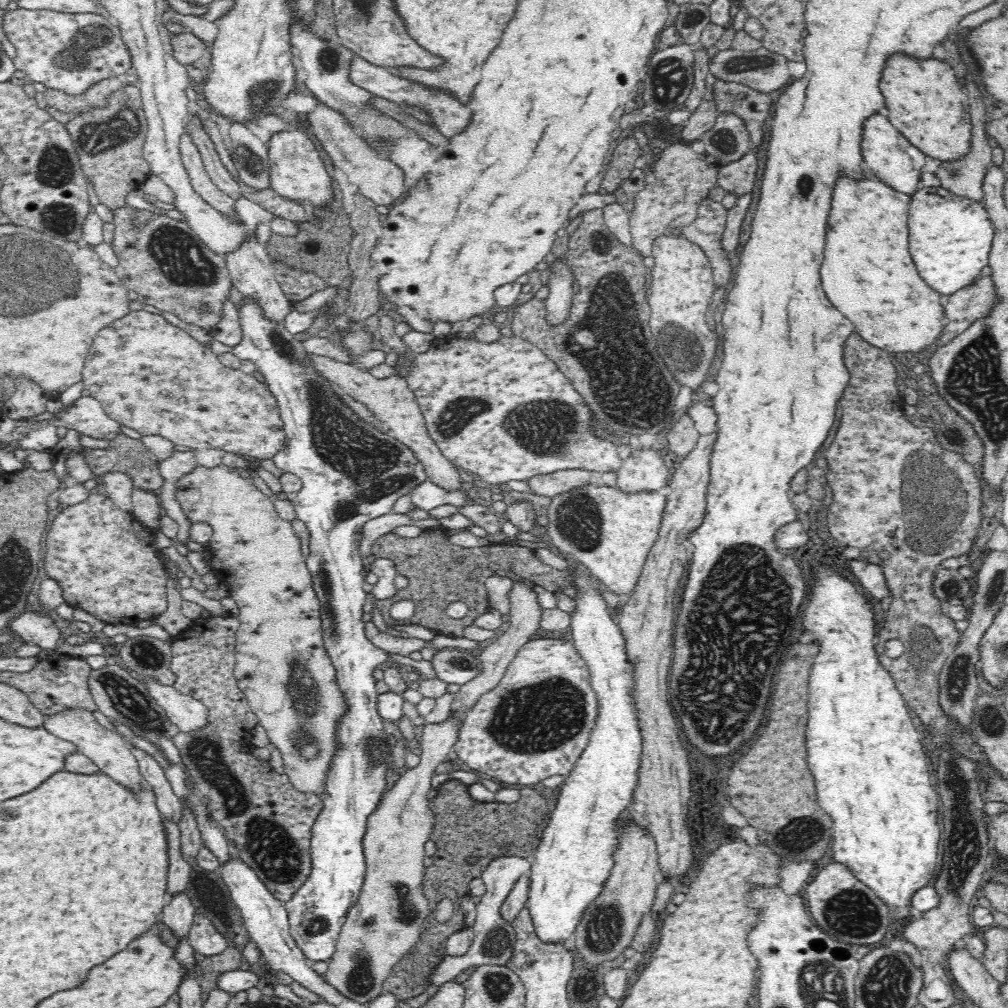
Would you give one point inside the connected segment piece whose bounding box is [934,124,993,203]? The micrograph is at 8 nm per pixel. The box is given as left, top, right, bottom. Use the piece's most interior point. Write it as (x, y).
(963, 177)

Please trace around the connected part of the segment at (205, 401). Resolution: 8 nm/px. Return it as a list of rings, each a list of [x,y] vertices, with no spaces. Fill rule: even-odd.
[[[144,309],[130,310],[126,316],[110,322],[108,326],[102,328],[94,336],[94,342],[89,349],[87,358],[85,359],[85,365],[83,368],[83,382],[84,388],[88,390],[88,394],[94,397],[106,410],[106,414],[112,420],[119,422],[122,426],[137,430],[144,436],[160,436],[167,438],[174,444],[180,444],[180,446],[187,446],[191,450],[202,450],[204,444],[210,446],[210,449],[221,449],[226,452],[233,452],[239,456],[248,456],[253,459],[271,459],[276,456],[281,449],[285,447],[287,438],[283,427],[283,420],[280,416],[280,407],[276,397],[270,392],[268,383],[257,374],[247,374],[236,368],[228,368],[226,365],[218,359],[218,356],[207,346],[203,345],[199,341],[196,341],[190,334],[184,330],[182,325],[176,323],[165,314],[155,314],[148,312]]]

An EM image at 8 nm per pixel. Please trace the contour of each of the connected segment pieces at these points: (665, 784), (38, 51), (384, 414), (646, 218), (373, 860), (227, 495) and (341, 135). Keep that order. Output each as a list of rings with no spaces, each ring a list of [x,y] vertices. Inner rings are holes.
[[[716,434],[701,435],[696,446],[684,457],[680,467],[672,474],[669,487],[670,494],[666,496],[660,530],[658,538],[652,544],[651,552],[647,554],[642,573],[637,581],[636,587],[632,594],[625,597],[621,606],[621,611],[616,619],[617,626],[624,637],[624,651],[626,659],[632,665],[634,671],[634,685],[629,691],[632,694],[634,709],[636,709],[636,723],[640,729],[640,739],[642,739],[642,752],[640,752],[640,768],[636,774],[636,788],[632,792],[632,802],[626,806],[627,812],[631,818],[652,835],[656,841],[657,851],[659,854],[659,869],[661,877],[670,878],[673,882],[678,883],[678,878],[683,876],[684,872],[690,868],[694,856],[692,856],[692,838],[690,830],[686,826],[688,818],[688,802],[692,798],[690,790],[690,764],[688,763],[688,754],[680,741],[680,727],[678,727],[678,718],[670,702],[668,702],[669,674],[673,663],[673,632],[675,628],[675,618],[677,617],[676,590],[680,584],[680,579],[684,576],[686,562],[680,558],[679,552],[682,550],[681,543],[689,538],[689,535],[702,524],[704,512],[706,510],[706,488],[710,482],[710,454],[714,446]]]
[[[4,10],[2,27],[8,40],[16,49],[16,56],[12,58],[17,70],[26,74],[26,79],[46,85],[47,88],[66,92],[68,95],[80,95],[100,80],[109,77],[124,76],[130,72],[130,56],[128,47],[121,38],[120,27],[108,16],[94,14],[70,14],[62,11],[50,10]]]
[[[307,353],[306,359],[312,363],[314,371],[326,377],[330,383],[334,383],[341,394],[346,393],[362,402],[362,404],[366,404],[375,414],[375,417],[391,430],[392,438],[398,439],[412,450],[414,457],[422,463],[426,480],[440,485],[440,488],[446,489],[446,491],[462,491],[461,488],[464,482],[460,477],[460,473],[428,435],[426,425],[424,425],[424,417],[420,412],[418,403],[416,403],[415,394],[410,390],[406,377],[394,373],[388,378],[378,379],[372,376],[369,371],[356,368],[352,364],[312,353]]]
[[[690,143],[687,144],[671,144],[662,146],[657,152],[653,173],[656,176],[656,184],[654,187],[645,185],[645,187],[636,195],[634,210],[632,210],[629,218],[631,226],[632,248],[634,248],[643,258],[651,256],[652,242],[656,236],[660,234],[669,234],[672,228],[682,228],[692,224],[697,218],[698,206],[702,200],[708,198],[708,193],[712,188],[718,187],[717,174],[720,164],[716,158],[706,153],[697,154],[692,150]]]
[[[447,719],[442,724],[426,724],[418,730],[418,739],[421,741],[420,762],[414,767],[405,768],[397,774],[381,798],[381,804],[368,816],[367,830],[362,839],[365,854],[365,879],[360,896],[356,904],[345,918],[342,925],[335,951],[332,958],[328,958],[325,979],[334,988],[337,988],[344,996],[364,1004],[380,996],[384,981],[388,978],[392,967],[400,962],[414,946],[421,942],[420,929],[424,927],[426,916],[430,914],[428,909],[427,890],[424,878],[424,843],[433,832],[435,820],[432,808],[429,808],[429,800],[432,791],[430,780],[447,760],[453,756],[454,742],[456,742],[456,730],[458,723],[454,719]]]
[[[220,463],[214,468],[206,468],[200,464],[192,472],[188,472],[184,476],[180,476],[176,480],[174,486],[174,497],[180,503],[182,511],[191,524],[208,523],[212,527],[212,536],[206,543],[205,547],[210,552],[208,564],[211,565],[212,572],[216,574],[222,585],[227,587],[230,598],[233,598],[240,608],[238,619],[240,620],[240,628],[236,634],[235,644],[235,678],[238,687],[245,695],[248,706],[252,713],[257,716],[260,726],[263,726],[271,740],[271,746],[276,746],[281,752],[285,773],[289,776],[294,788],[302,792],[313,792],[320,797],[324,792],[324,780],[326,780],[326,772],[328,772],[328,764],[332,760],[332,754],[336,750],[336,722],[340,718],[340,713],[344,712],[344,701],[342,694],[339,692],[339,685],[336,682],[336,669],[330,661],[330,657],[324,651],[324,643],[322,643],[322,630],[320,623],[320,601],[316,597],[310,571],[308,571],[305,558],[301,552],[300,539],[296,536],[292,529],[291,521],[280,518],[276,512],[273,497],[263,494],[251,481],[243,478],[237,471],[237,468],[228,467]]]
[[[317,100],[314,110],[306,114],[305,123],[307,122],[310,132],[320,142],[333,164],[342,168],[348,180],[359,186],[361,194],[373,200],[377,206],[391,208],[408,194],[403,170],[385,156],[381,156],[378,151],[374,151],[341,113]]]

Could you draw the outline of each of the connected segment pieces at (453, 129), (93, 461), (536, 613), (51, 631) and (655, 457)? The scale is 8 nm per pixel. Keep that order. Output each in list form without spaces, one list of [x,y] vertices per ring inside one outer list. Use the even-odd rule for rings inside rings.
[[[352,54],[352,60],[348,66],[350,81],[355,86],[371,92],[372,96],[382,97],[397,105],[416,105],[416,107],[424,109],[434,119],[433,124],[445,137],[452,139],[454,136],[462,134],[472,120],[472,110],[461,104],[454,96],[445,94],[444,91],[429,90],[417,82],[405,80],[400,76],[393,76],[386,67],[372,64],[357,54]]]
[[[122,432],[110,440],[109,450],[84,447],[81,454],[94,475],[122,468],[132,478],[133,487],[150,492],[161,489],[164,484],[156,456],[139,439],[130,441]]]
[[[512,576],[512,579],[513,586],[508,599],[510,601],[510,628],[498,640],[484,647],[479,656],[480,670],[478,670],[478,673],[472,680],[465,682],[460,691],[456,693],[456,698],[454,698],[454,702],[451,704],[451,714],[456,714],[458,710],[464,710],[464,708],[472,706],[482,694],[495,688],[499,684],[499,680],[504,676],[510,662],[514,660],[516,652],[530,640],[532,634],[535,634],[540,629],[544,608],[539,605],[538,588],[533,587],[530,582],[522,578]]]
[[[24,612],[14,618],[7,628],[18,638],[28,644],[38,644],[42,648],[56,648],[62,640],[61,632],[48,614]]]
[[[652,447],[631,450],[617,472],[617,487],[624,492],[660,490],[668,484],[668,467]]]

